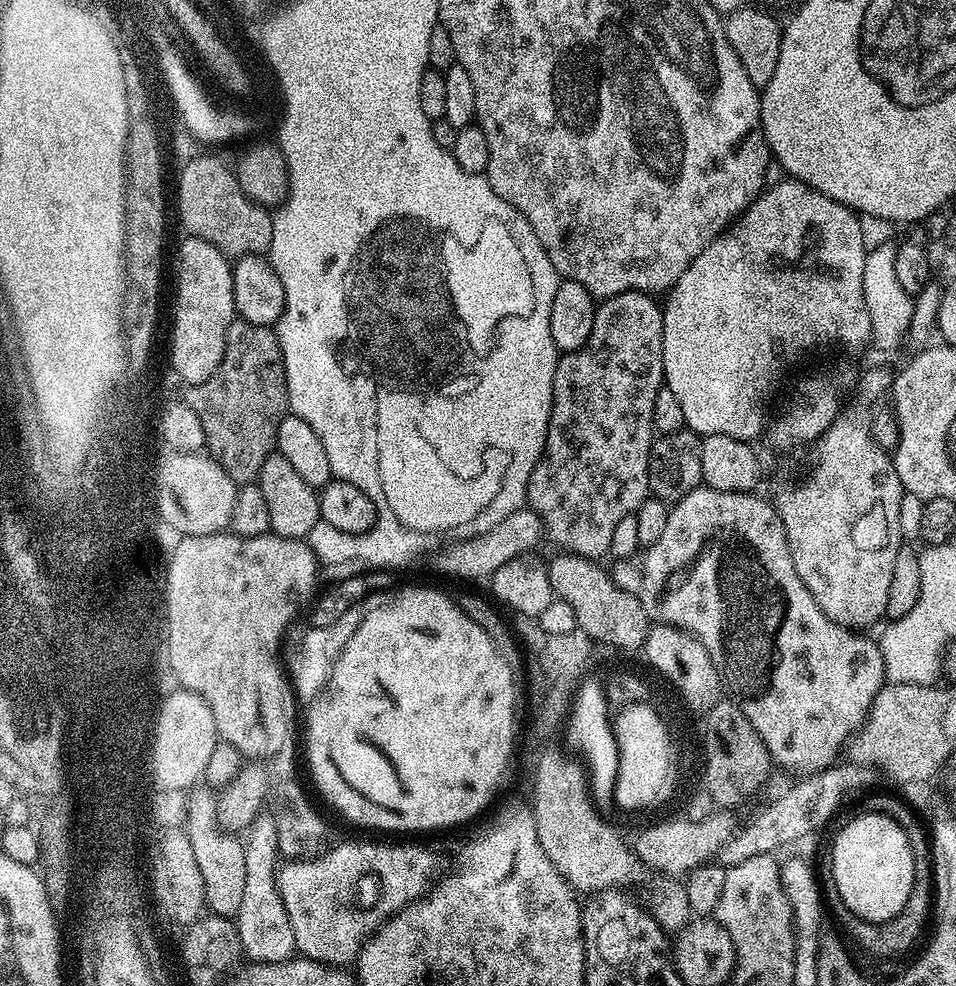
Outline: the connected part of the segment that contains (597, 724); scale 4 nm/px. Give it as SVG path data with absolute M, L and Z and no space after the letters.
M585 673L577 685L573 703L566 722L566 738L584 761L589 777L589 791L597 812L603 816L615 813L615 790L617 780L618 752L612 714L606 698L605 681L602 676Z

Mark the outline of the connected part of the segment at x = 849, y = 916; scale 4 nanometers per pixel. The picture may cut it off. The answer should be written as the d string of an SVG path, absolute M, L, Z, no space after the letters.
M914 868L914 886L910 890L910 898L906 906L894 918L883 920L881 924L875 924L869 920L861 920L858 914L854 914L842 902L836 885L828 882L823 885L822 895L826 901L826 908L829 913L836 915L836 920L848 931L847 939L857 944L864 952L872 956L900 956L908 952L916 944L916 939L924 932L924 927L929 927L930 917L934 912L934 885L920 884L920 868Z

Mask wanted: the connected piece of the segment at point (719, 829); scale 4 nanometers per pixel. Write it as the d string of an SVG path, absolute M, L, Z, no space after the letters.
M713 810L701 820L664 820L661 824L652 824L640 837L634 840L636 857L644 863L645 869L652 868L656 874L663 874L668 878L684 878L695 868L701 868L713 858L719 857L720 846L725 844L737 831L738 823L731 811Z

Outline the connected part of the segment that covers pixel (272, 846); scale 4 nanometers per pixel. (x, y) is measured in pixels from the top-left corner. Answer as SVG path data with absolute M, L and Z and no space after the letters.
M261 814L248 825L246 837L243 841L244 853L246 854L246 886L242 893L242 906L237 910L234 917L236 929L240 935L240 946L243 955L249 961L257 964L281 964L293 959L297 955L296 943L294 942L294 930L290 926L290 918L286 914L286 906L282 904L282 898L278 894L278 882L276 873L281 852L278 844L278 830L275 829L275 819L270 814Z

